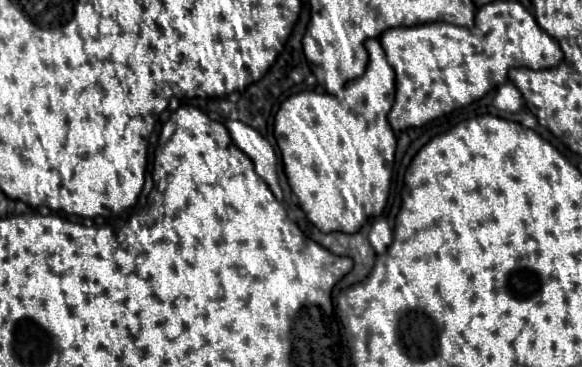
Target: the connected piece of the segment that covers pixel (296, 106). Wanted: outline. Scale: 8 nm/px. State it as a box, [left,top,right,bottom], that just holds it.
[275,40,397,234]

